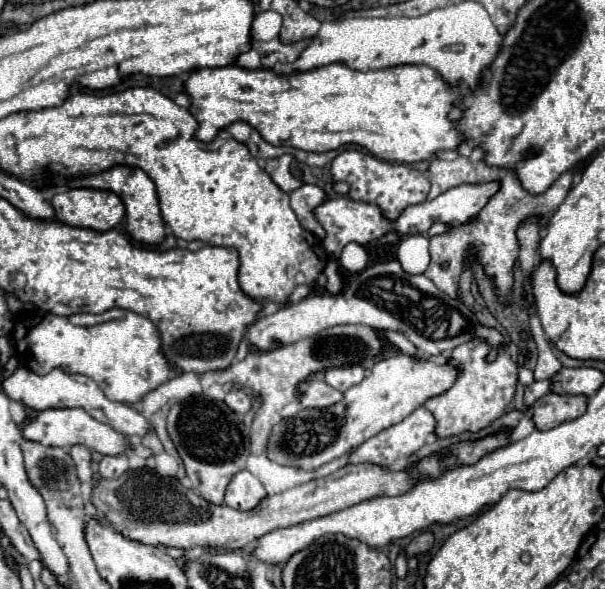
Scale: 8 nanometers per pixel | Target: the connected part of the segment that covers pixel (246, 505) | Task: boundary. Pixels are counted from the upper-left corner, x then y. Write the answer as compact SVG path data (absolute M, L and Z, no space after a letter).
M243 469L231 479L231 483L227 487L227 493L225 493L225 505L233 507L233 509L239 509L239 511L249 511L265 495L267 493L265 493L265 487L261 485L261 481L253 473Z

